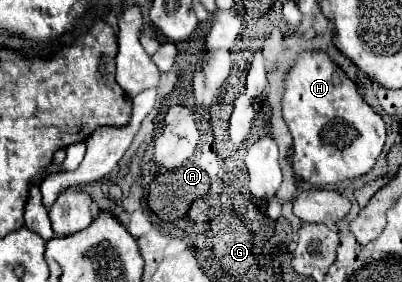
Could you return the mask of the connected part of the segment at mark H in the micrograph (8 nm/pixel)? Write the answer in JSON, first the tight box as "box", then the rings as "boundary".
{"box":[282,52,386,188],"boundary":[[[306,52],[296,60],[292,70],[286,74],[286,92],[282,98],[282,108],[284,120],[294,136],[292,168],[300,180],[320,188],[342,180],[358,178],[374,168],[376,158],[382,152],[386,140],[384,120],[366,104],[366,100],[358,94],[356,84],[336,64],[332,64],[324,52]]]}

